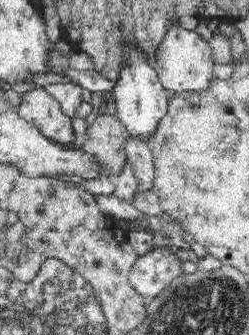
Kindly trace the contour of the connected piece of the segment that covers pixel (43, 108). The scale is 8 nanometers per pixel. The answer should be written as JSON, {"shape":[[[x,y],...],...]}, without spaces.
{"shape":[[[42,88],[24,93],[17,112],[39,130],[45,141],[65,151],[80,152],[71,119],[61,113],[59,104]]]}

